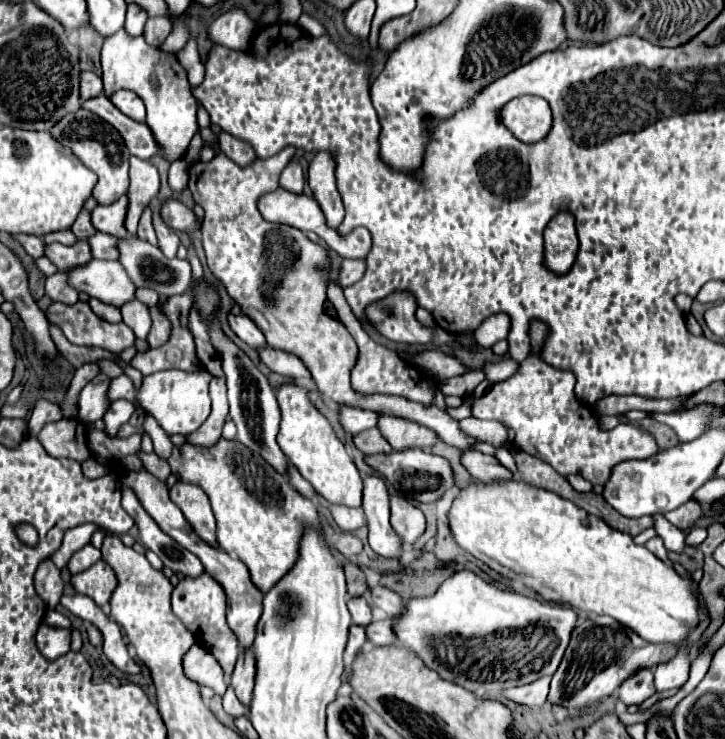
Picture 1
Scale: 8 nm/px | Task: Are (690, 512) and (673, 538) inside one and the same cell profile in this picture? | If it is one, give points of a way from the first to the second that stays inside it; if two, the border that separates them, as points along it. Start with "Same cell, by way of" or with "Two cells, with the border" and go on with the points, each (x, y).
Two cells, with the border (665, 515), (665, 517), (672, 524), (674, 524), (674, 526), (677, 526), (680, 530), (687, 532)

